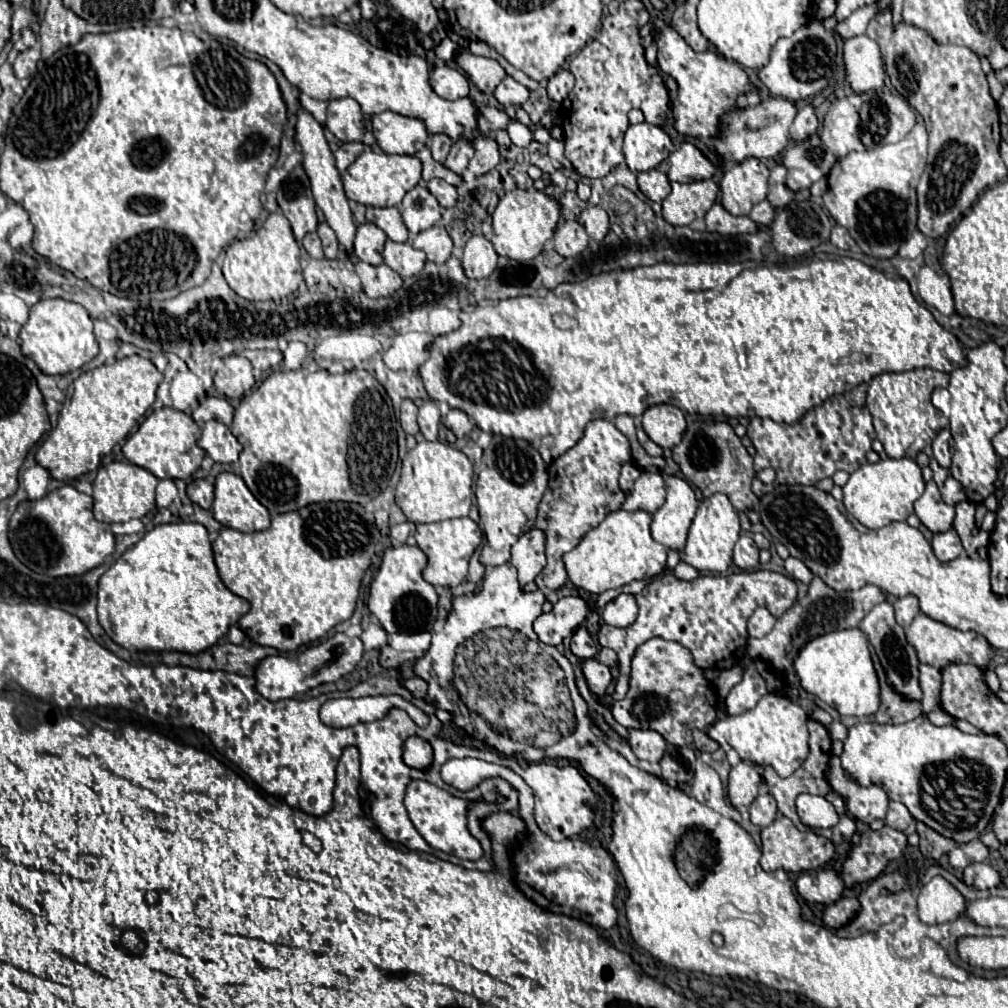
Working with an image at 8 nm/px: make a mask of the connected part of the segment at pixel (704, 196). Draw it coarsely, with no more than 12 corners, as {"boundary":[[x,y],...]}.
{"boundary":[[712,179],[672,183],[664,219],[689,226],[718,195]]}

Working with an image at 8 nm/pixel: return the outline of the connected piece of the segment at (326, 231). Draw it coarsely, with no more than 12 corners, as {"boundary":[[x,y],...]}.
{"boundary":[[326,221],[318,225],[326,259],[336,259],[338,239]]}

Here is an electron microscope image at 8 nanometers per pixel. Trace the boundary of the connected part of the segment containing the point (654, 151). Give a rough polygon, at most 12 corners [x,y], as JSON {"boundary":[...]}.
{"boundary":[[630,125],[624,157],[632,173],[658,167],[674,151],[656,125]]}

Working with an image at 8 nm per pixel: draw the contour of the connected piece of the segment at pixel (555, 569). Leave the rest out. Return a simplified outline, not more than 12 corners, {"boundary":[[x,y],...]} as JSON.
{"boundary":[[612,421],[548,467],[536,519],[546,533],[540,589],[568,581],[562,555],[622,507],[632,457]]}

